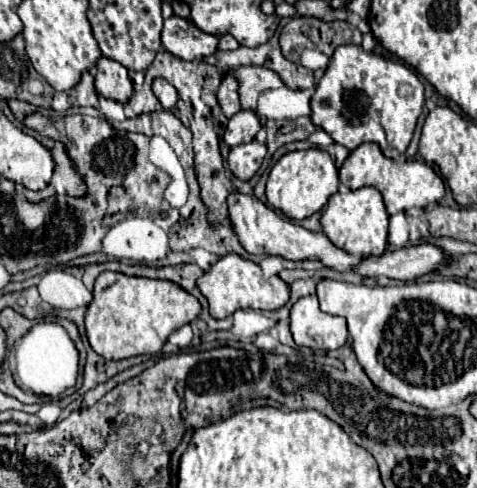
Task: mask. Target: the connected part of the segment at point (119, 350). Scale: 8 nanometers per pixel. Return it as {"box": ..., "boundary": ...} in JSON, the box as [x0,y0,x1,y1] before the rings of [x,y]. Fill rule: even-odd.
{"box":[85,272,199,360],"boundary":[[[103,272],[95,282],[93,302],[85,316],[85,330],[91,348],[99,356],[121,360],[137,354],[159,352],[169,334],[195,320],[199,312],[199,300],[173,282],[125,276],[121,272]]]}

